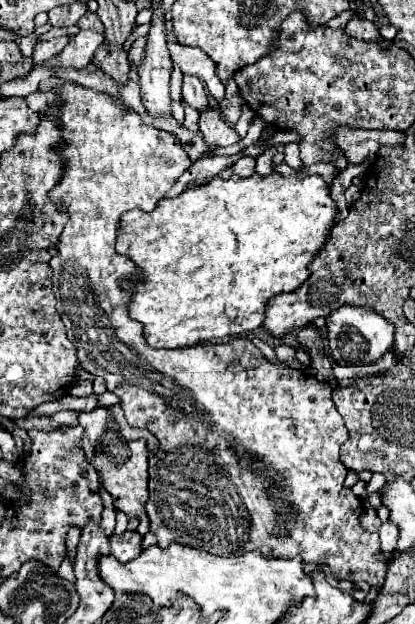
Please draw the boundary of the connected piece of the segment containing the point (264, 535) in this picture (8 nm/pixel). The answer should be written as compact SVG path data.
M68 84L68 86L58 86L56 92L60 92L64 106L62 108L52 108L48 114L52 120L62 124L66 148L62 150L62 156L66 158L66 178L50 192L50 198L60 206L64 204L68 208L70 220L64 226L64 232L58 242L58 256L50 260L50 266L54 270L54 296L56 296L56 310L62 316L62 322L66 324L66 334L70 342L78 350L80 366L88 370L94 376L102 376L106 380L108 392L116 394L120 398L120 404L124 408L124 416L130 426L134 428L146 428L158 438L158 450L150 458L150 500L148 500L148 518L150 518L150 530L158 536L158 546L168 546L170 542L180 542L192 548L202 548L210 554L216 556L238 556L246 554L250 550L260 550L264 556L270 558L302 558L304 564L316 564L316 566L326 566L334 578L348 580L352 584L364 580L374 588L382 588L386 572L388 572L388 560L382 556L384 552L380 550L380 538L378 534L370 534L368 530L362 528L360 524L360 514L364 510L364 502L354 496L352 488L344 486L346 478L346 466L338 458L340 446L348 440L348 428L344 426L342 416L336 410L336 404L332 400L332 390L318 382L314 376L304 374L302 370L288 368L288 366L276 366L272 364L262 352L254 346L250 338L234 338L232 342L226 344L202 344L202 346L192 346L192 348L174 348L174 350L156 350L148 346L144 338L144 326L136 320L130 318L128 314L128 304L132 300L134 290L124 290L120 282L128 282L128 286L138 286L144 280L142 270L124 254L116 252L116 238L120 230L120 216L128 210L142 210L142 212L152 212L158 202L164 198L164 194L172 188L174 180L192 166L192 160L184 152L182 144L170 134L164 132L164 144L160 142L160 134L156 134L156 128L146 126L136 112L124 112L116 102L112 102L110 96L102 92L94 92L84 86Z

